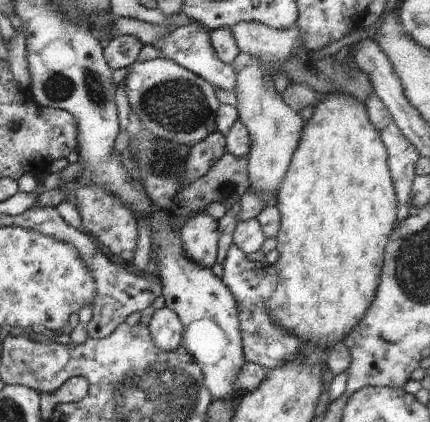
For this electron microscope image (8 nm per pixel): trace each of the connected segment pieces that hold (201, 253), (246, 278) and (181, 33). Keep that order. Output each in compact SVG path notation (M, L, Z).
M206 210L192 216L182 227L183 244L192 260L212 267L218 250L218 222Z
M234 244L230 245L223 265L222 279L234 293L239 305L239 324L242 326L243 352L247 362L256 363L269 371L297 357L302 340L273 323L273 318L265 310L265 303L277 285L276 266L269 263L263 264L260 261L250 261L245 252Z
M200 23L189 24L180 27L171 34L166 34L165 38L154 44L161 50L162 54L168 59L176 61L188 70L199 74L204 80L207 80L212 86L218 86L226 92L234 92L237 85L237 76L234 69L225 62L222 62L210 42L210 30L206 30Z

